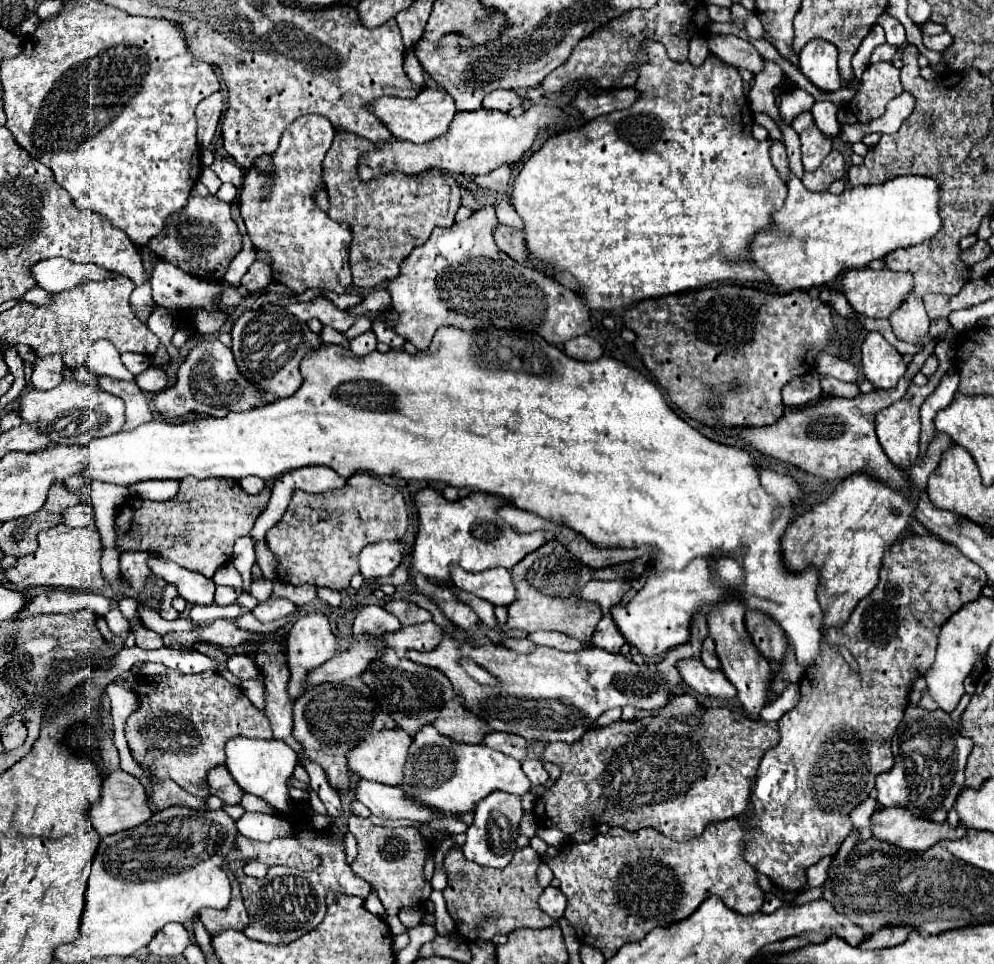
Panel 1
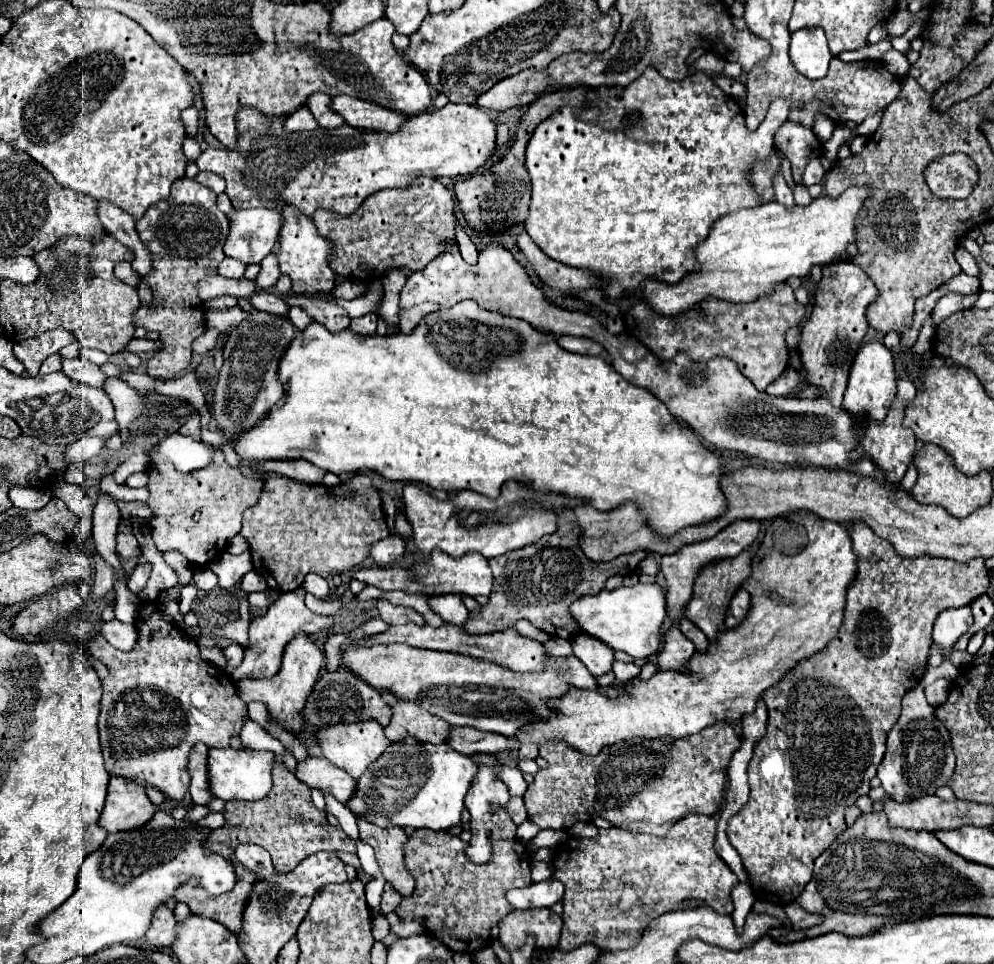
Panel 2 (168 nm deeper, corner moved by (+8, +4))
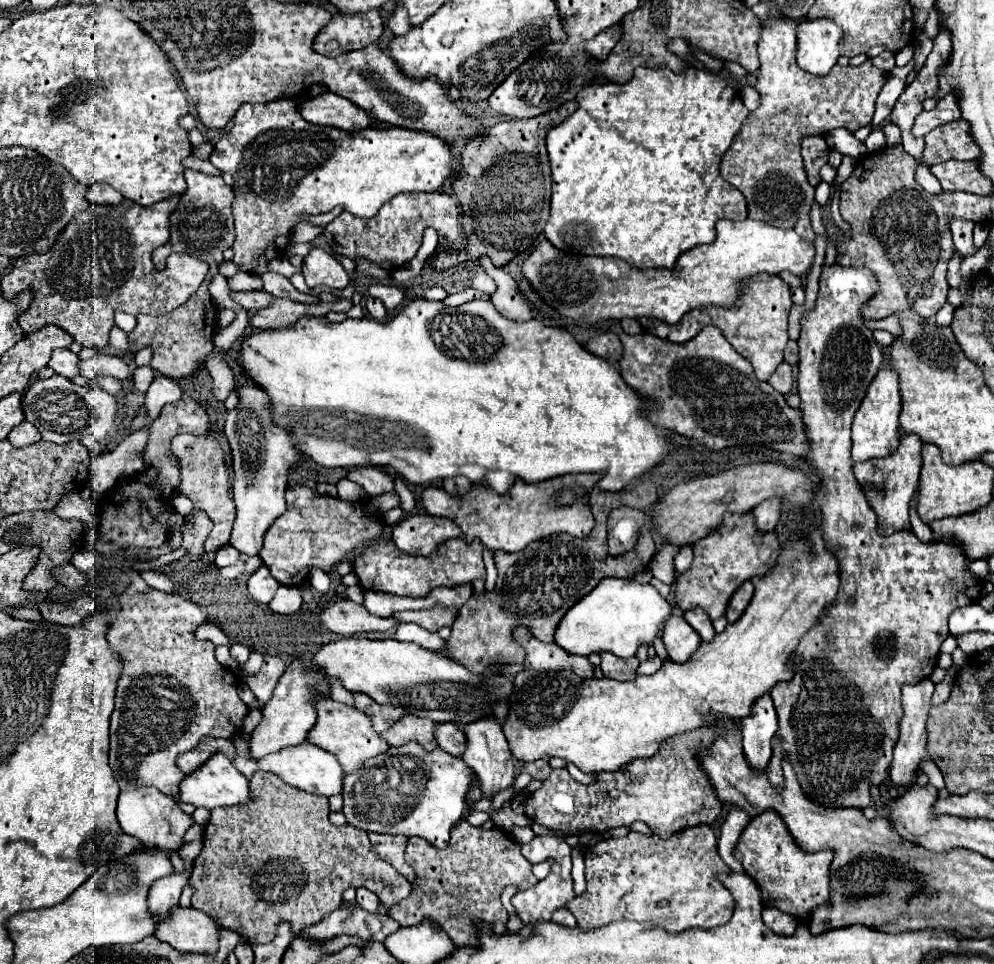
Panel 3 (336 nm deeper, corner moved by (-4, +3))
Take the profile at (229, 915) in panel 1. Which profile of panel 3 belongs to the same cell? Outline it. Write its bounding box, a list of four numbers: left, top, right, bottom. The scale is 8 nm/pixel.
[188,771,412,943]

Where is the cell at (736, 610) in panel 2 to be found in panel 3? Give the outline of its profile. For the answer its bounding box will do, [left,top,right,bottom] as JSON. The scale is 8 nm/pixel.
[726,581,754,623]

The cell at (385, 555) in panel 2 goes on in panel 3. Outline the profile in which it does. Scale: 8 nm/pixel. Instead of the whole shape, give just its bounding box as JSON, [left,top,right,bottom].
[394,515,460,555]

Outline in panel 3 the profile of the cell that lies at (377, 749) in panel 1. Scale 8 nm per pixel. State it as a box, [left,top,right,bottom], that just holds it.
[308,699,388,773]

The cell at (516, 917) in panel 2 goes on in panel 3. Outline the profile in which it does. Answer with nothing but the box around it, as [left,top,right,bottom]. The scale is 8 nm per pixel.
[552,907,576,927]

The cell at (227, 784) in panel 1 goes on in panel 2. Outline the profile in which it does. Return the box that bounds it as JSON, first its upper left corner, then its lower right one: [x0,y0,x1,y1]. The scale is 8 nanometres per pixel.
[188,742,212,804]

